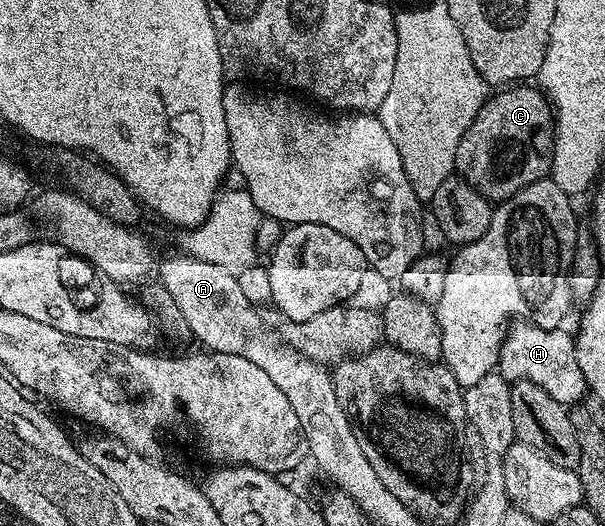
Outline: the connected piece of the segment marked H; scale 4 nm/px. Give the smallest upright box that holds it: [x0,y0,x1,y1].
[498,319,588,407]

